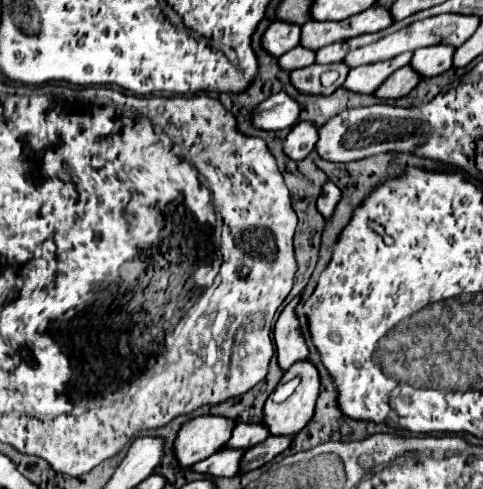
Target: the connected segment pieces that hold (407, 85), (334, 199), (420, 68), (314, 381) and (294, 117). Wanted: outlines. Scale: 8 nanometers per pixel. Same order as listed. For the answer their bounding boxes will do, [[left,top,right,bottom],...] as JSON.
[[376,65,420,99],[318,183,340,219],[410,47,454,79],[264,359,320,435],[252,91,300,131]]

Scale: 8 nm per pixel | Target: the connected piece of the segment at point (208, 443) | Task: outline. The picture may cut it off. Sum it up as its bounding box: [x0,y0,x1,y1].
[174,415,232,467]

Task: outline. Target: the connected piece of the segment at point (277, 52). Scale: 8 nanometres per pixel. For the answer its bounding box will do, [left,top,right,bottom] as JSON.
[262,21,300,57]

